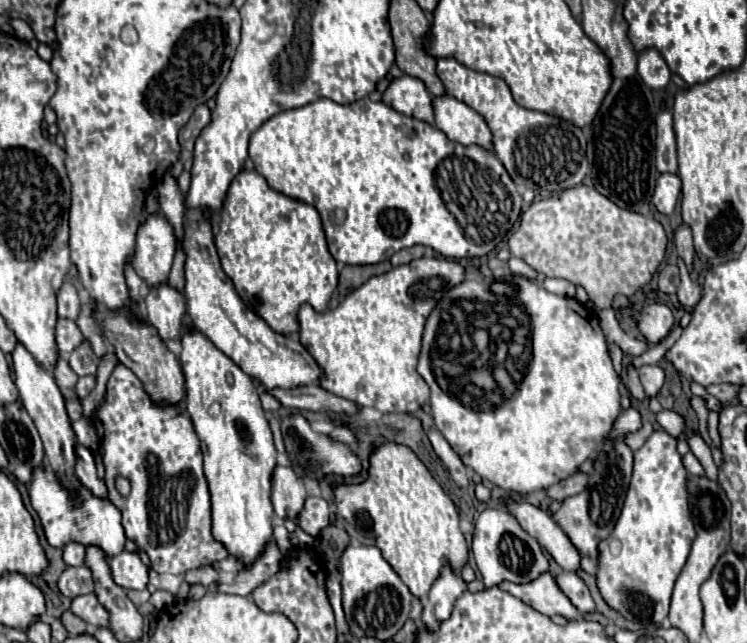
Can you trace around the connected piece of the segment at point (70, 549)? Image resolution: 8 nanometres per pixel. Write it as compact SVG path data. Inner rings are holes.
M70 542L64 546L64 562L68 566L82 566L84 564L84 546L78 542Z

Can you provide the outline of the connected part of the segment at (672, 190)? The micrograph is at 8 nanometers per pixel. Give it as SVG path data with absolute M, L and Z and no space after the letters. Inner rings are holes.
M670 172L660 174L652 202L662 214L674 212L676 202L678 202L678 194L680 194L680 186L682 186L682 182L680 182L678 174L670 174Z

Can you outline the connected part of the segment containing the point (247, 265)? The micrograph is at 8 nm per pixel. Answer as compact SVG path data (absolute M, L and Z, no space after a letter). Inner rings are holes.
M240 170L228 188L218 222L216 248L222 270L232 280L240 300L260 318L264 318L274 332L284 336L298 332L298 308L304 302L310 302L316 312L326 312L330 296L338 284L338 268L336 260L328 252L322 220L314 206L272 190L266 178L256 170Z

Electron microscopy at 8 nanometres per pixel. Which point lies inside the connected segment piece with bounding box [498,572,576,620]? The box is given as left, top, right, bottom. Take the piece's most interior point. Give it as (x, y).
(543, 594)

